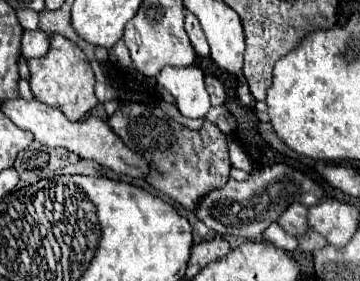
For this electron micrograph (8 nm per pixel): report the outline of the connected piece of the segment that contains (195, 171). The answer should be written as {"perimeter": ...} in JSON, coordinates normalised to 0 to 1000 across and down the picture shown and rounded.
{"perimeter":[[[339,367],[328,381],[328,395],[300,423],[300,445],[344,502],[344,516],[356,516],[372,544],[389,544],[411,573],[411,587],[422,587],[422,616],[411,616],[411,630],[400,630],[411,665],[472,701],[483,722],[500,722],[517,744],[533,744],[561,694],[572,694],[594,665],[617,665],[639,630],[644,587],[633,566],[628,488],[589,438],[567,438],[567,452],[556,466],[533,466],[533,459],[489,438],[483,423],[433,402],[433,388],[422,388],[422,381],[406,381],[394,367]]]}

